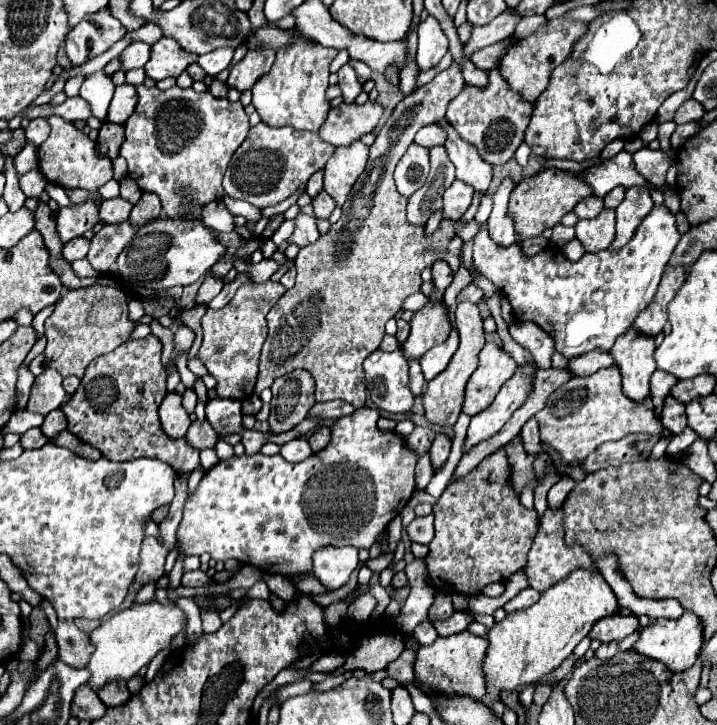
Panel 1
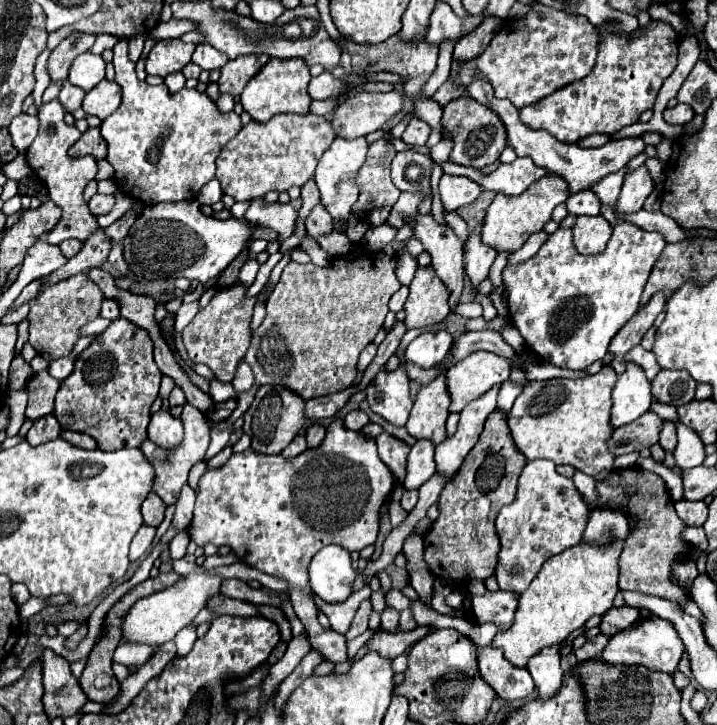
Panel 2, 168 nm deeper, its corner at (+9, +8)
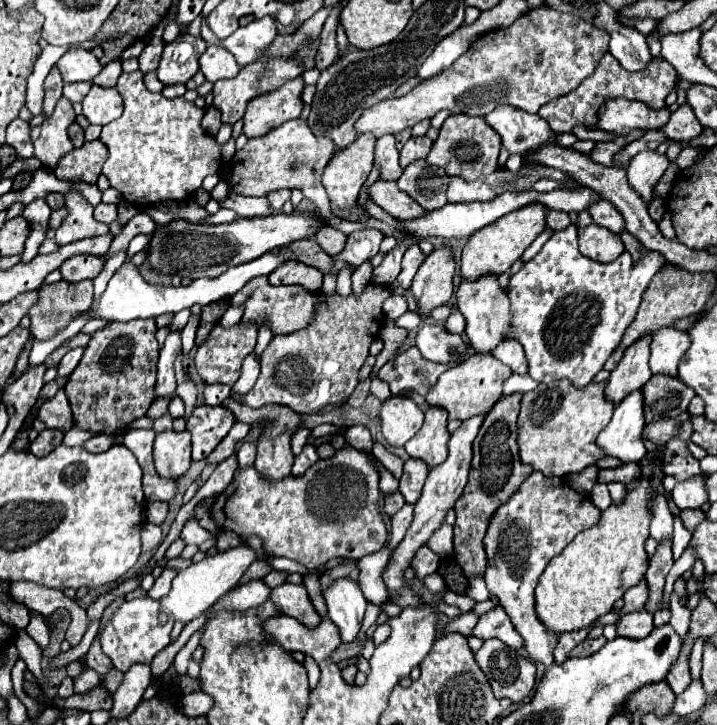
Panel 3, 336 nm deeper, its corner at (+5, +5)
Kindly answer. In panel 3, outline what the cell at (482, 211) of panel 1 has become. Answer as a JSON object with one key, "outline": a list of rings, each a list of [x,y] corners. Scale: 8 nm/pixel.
{"outline":[[[573,225],[563,231],[555,231],[553,237],[543,245],[543,249],[531,261],[527,261],[517,275],[511,277],[507,287],[513,315],[511,329],[513,337],[525,349],[529,375],[539,383],[569,379],[575,387],[585,387],[603,369],[603,363],[621,343],[625,329],[637,315],[643,291],[663,265],[663,255],[645,247],[641,247],[639,261],[633,261],[629,251],[623,251],[623,255],[619,255],[619,259],[615,259],[613,263],[597,263],[581,255],[577,247],[577,229],[573,229]]]}

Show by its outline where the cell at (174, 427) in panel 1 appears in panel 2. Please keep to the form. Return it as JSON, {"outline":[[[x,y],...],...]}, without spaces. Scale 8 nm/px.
{"outline":[[[159,410],[151,416],[147,436],[163,450],[175,450],[183,440],[183,424],[179,418],[173,418],[167,410]]]}

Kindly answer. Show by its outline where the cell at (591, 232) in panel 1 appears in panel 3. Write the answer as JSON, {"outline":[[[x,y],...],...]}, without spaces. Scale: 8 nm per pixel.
{"outline":[[[591,223],[579,229],[579,251],[593,261],[611,263],[625,251],[625,247],[619,235]]]}

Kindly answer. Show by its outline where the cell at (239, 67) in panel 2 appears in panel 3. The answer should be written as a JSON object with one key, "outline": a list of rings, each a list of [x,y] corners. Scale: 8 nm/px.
{"outline":[[[273,57],[257,59],[255,63],[249,63],[247,67],[241,67],[241,71],[233,79],[223,79],[223,81],[217,81],[213,85],[213,93],[215,93],[213,105],[221,111],[221,115],[223,115],[221,121],[223,123],[235,123],[243,117],[245,107],[253,97],[257,97],[261,93],[267,93],[267,91],[273,91],[273,89],[281,87],[285,81],[289,81],[293,77],[299,77],[301,73],[303,73],[301,63],[295,63],[295,61],[289,61],[289,59],[273,59]]]}

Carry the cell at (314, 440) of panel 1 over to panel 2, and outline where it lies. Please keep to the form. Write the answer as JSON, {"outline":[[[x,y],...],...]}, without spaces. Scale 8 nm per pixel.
{"outline":[[[313,424],[307,428],[307,444],[309,448],[317,448],[325,438],[325,428],[319,424]]]}

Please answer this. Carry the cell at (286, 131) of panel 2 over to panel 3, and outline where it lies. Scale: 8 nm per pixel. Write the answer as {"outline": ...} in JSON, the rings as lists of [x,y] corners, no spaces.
{"outline":[[[291,119],[281,127],[275,127],[263,137],[249,139],[243,149],[239,149],[233,159],[227,163],[225,181],[231,191],[245,195],[245,197],[267,197],[269,191],[275,189],[299,189],[307,199],[311,199],[321,215],[323,221],[339,229],[346,235],[359,229],[366,229],[361,222],[344,221],[331,211],[329,197],[321,185],[321,175],[335,151],[335,145],[327,137],[315,137],[313,131],[307,127],[305,119]]]}

